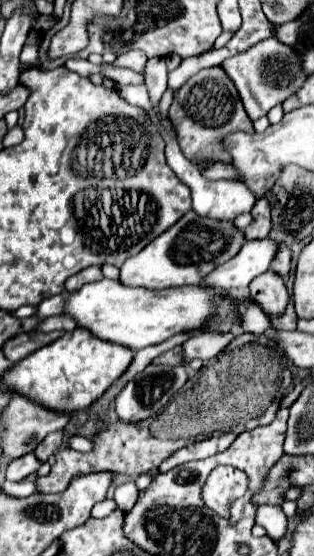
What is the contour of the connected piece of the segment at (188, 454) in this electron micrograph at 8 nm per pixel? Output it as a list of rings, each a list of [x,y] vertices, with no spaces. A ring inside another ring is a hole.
[[[223,433],[219,437],[211,437],[211,439],[205,439],[201,443],[193,443],[193,445],[187,445],[179,451],[175,451],[175,455],[167,457],[167,461],[159,467],[161,473],[177,467],[179,463],[185,463],[185,461],[191,461],[191,459],[203,459],[203,457],[209,457],[209,455],[215,455],[219,451],[225,451],[233,441],[235,441],[237,435],[231,435],[231,433]]]

